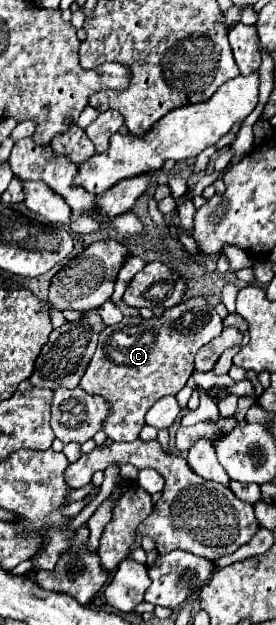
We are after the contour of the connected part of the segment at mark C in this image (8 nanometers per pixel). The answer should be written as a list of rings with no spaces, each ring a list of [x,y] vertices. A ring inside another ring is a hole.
[[[203,300],[183,302],[177,308],[169,308],[161,314],[161,318],[145,320],[141,316],[123,318],[119,324],[105,326],[99,334],[97,352],[91,358],[79,386],[87,394],[103,396],[111,402],[111,414],[103,424],[103,432],[113,442],[133,442],[139,438],[141,428],[145,426],[147,410],[163,396],[175,396],[193,372],[195,352],[205,346],[209,340],[217,338],[223,330],[221,316],[213,310],[213,306],[203,304]],[[185,312],[207,312],[209,320],[203,326],[191,326],[189,330],[181,330],[181,318]]]

